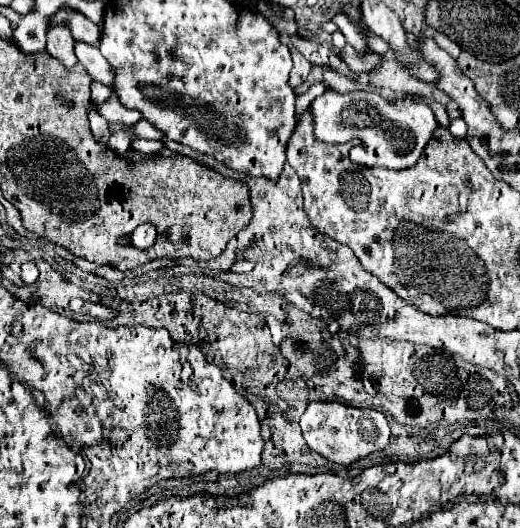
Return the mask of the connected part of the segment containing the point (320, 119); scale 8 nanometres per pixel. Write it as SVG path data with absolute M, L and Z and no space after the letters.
M327 89L311 103L311 113L315 119L315 133L321 141L347 143L351 139L361 139L363 143L387 143L387 151L385 147L383 151L371 147L369 155L373 153L373 157L379 159L379 167L389 169L411 167L411 163L421 157L425 141L433 137L433 127L437 127L437 119L427 103L417 101L409 95L385 99L377 91L337 93L333 89Z

